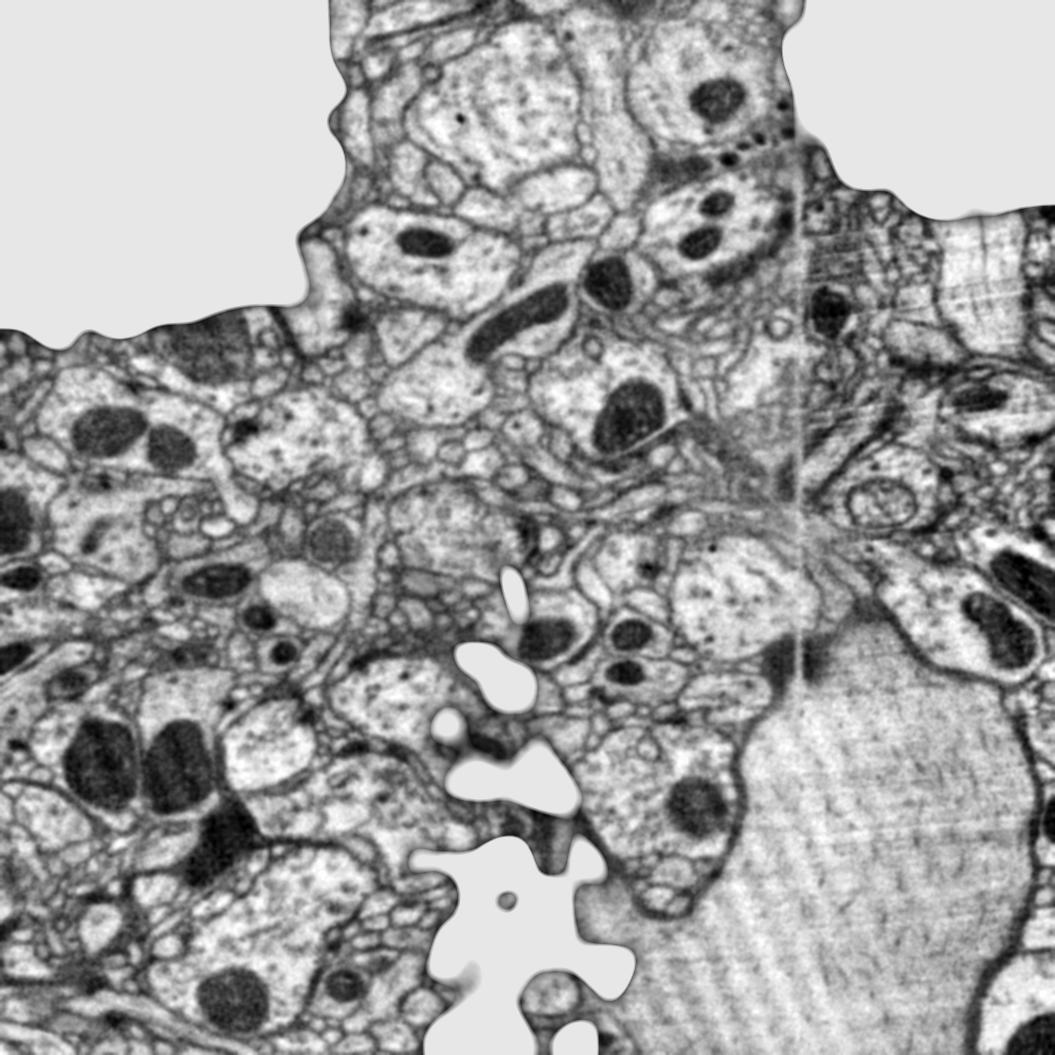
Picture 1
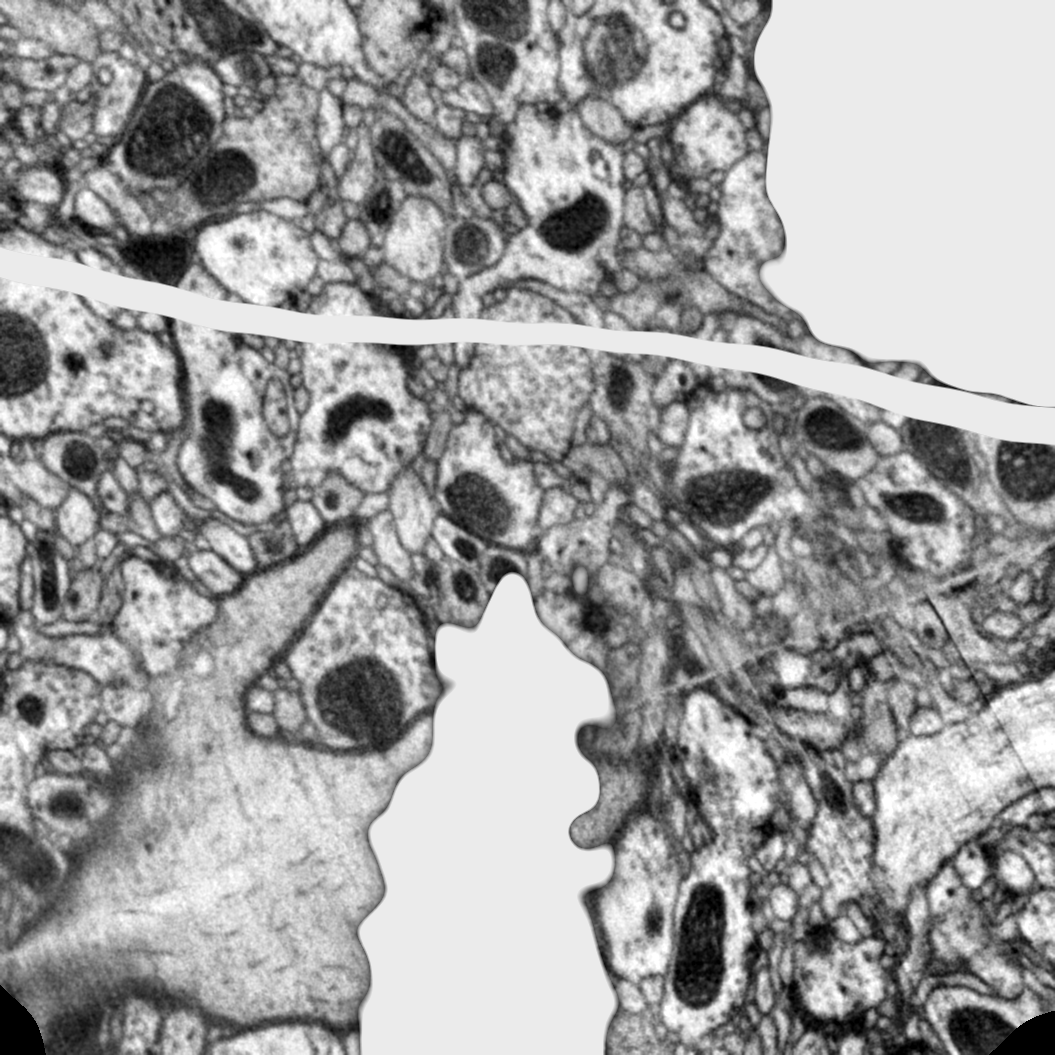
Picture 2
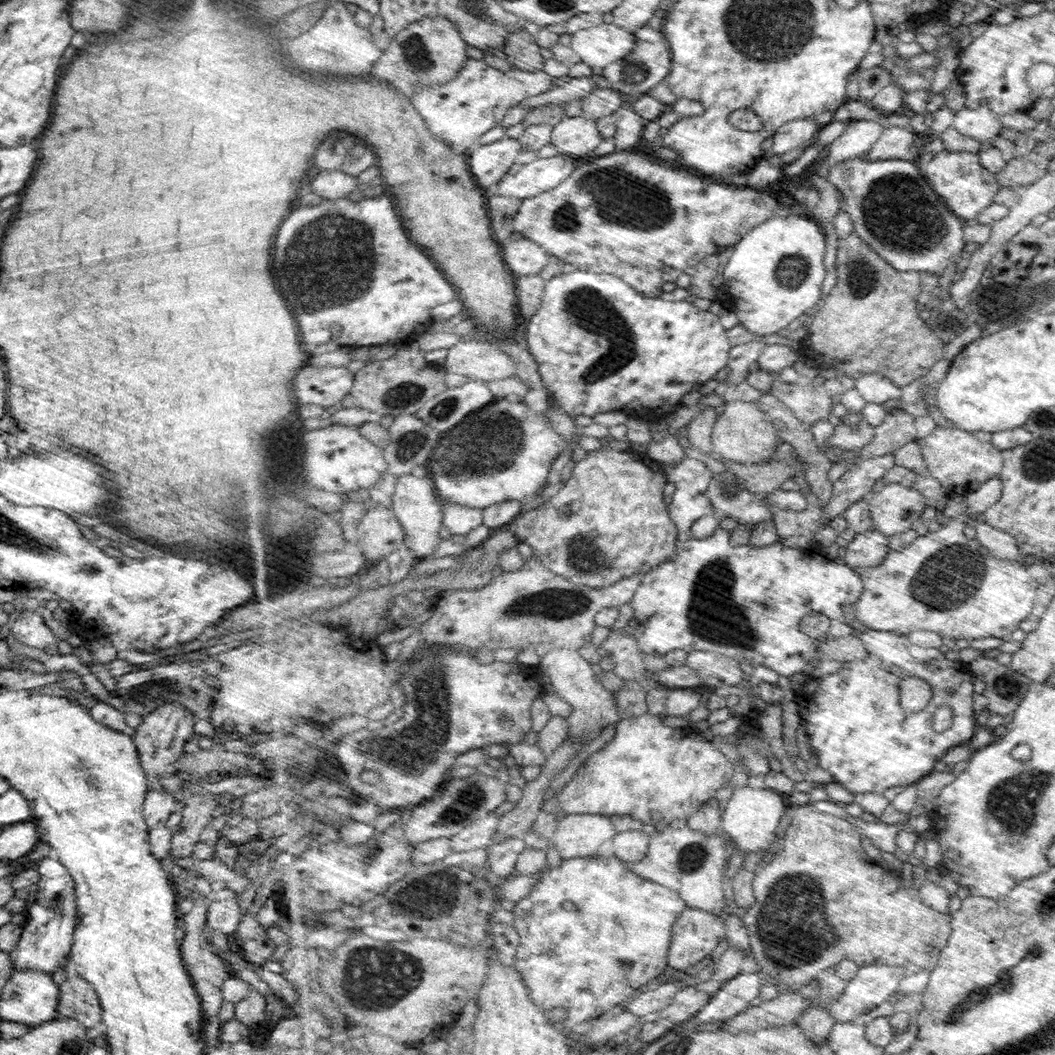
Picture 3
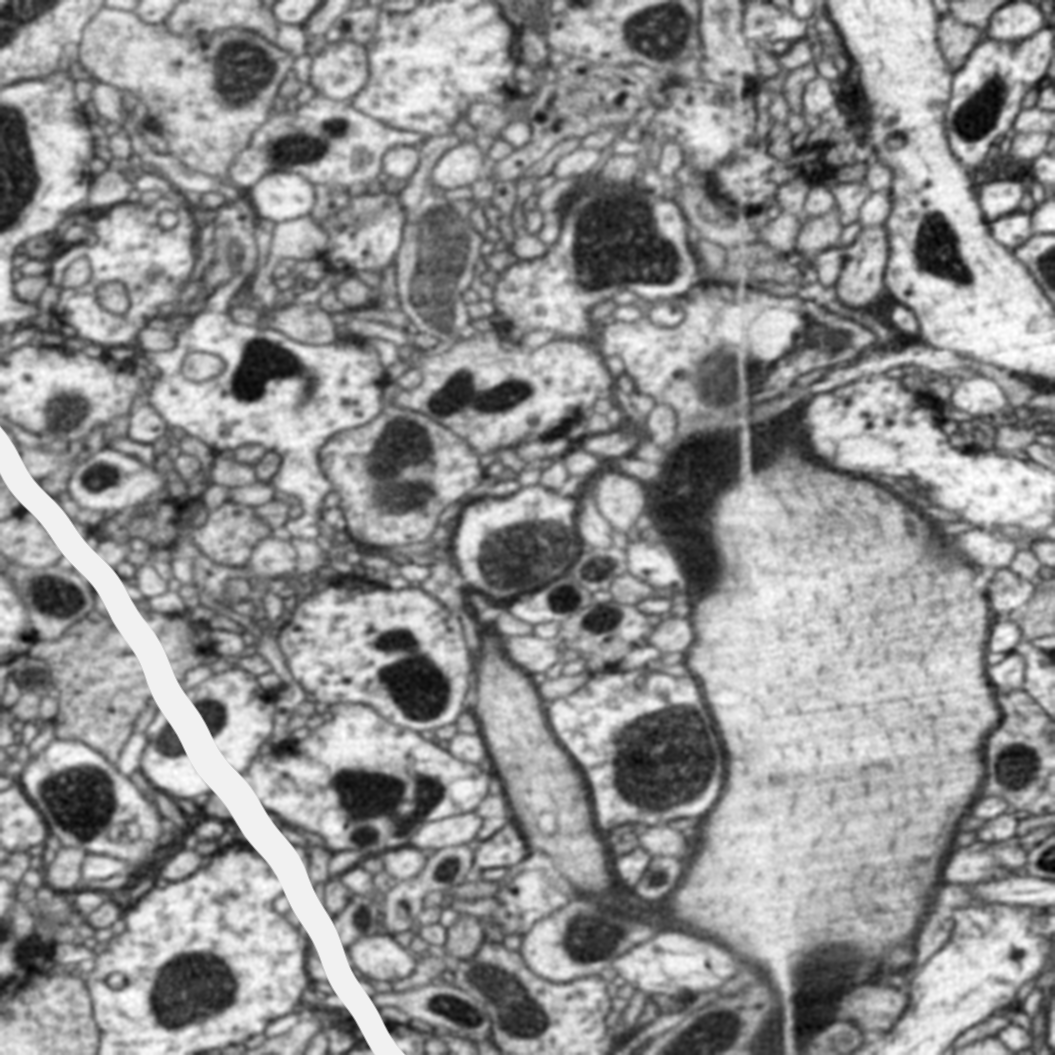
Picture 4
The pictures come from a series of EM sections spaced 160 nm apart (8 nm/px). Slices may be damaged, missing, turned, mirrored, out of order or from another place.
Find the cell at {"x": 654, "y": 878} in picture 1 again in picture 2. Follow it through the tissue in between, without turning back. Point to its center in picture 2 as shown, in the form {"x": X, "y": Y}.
{"x": 288, "y": 712}

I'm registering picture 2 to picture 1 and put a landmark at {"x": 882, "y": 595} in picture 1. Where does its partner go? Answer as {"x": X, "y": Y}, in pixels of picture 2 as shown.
{"x": 630, "y": 799}

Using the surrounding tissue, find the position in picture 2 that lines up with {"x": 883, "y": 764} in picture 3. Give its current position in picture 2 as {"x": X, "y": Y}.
{"x": 691, "y": 21}

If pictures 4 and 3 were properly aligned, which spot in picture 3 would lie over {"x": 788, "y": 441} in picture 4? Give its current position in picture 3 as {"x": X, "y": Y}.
{"x": 217, "y": 588}

